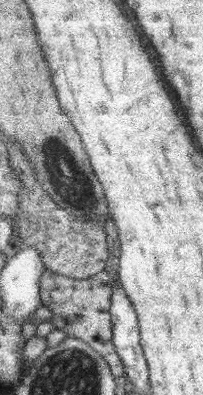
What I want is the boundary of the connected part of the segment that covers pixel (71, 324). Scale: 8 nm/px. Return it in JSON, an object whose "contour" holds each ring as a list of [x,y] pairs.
{"contour":[[[51,269],[45,270],[41,277],[42,305],[52,311],[54,328],[63,331],[66,337],[74,337],[87,342],[108,361],[112,374],[116,377],[125,377],[124,361],[119,357],[114,344],[112,323],[112,296],[111,275],[107,271],[100,272],[89,278],[74,279],[64,274],[57,274]]]}

